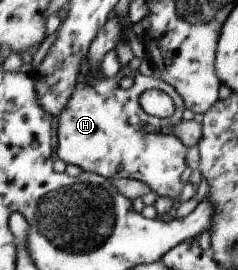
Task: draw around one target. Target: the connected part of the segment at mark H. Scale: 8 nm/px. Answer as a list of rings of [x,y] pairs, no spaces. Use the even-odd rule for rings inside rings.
[[[85,56],[80,60],[77,80],[69,95],[67,104],[65,104],[60,114],[56,116],[58,124],[57,149],[55,150],[55,154],[66,165],[75,164],[82,171],[95,173],[110,180],[113,177],[135,179],[146,184],[158,197],[166,196],[175,200],[175,196],[179,194],[184,184],[179,179],[179,176],[181,176],[181,172],[186,167],[184,158],[187,148],[179,142],[179,139],[176,139],[175,136],[167,132],[167,129],[182,120],[181,112],[183,110],[184,102],[181,100],[181,97],[172,86],[163,82],[158,76],[152,75],[146,77],[141,75],[139,71],[131,70],[128,65],[121,65],[115,76],[105,78],[100,68],[95,74],[90,73],[90,66],[88,65],[87,56]],[[123,76],[131,76],[133,78],[133,85],[128,90],[122,90],[118,85],[119,80]],[[145,89],[156,89],[167,94],[174,103],[173,114],[162,119],[145,114],[145,111],[141,110],[139,103],[140,94]]]

